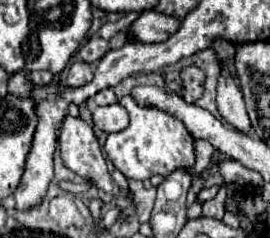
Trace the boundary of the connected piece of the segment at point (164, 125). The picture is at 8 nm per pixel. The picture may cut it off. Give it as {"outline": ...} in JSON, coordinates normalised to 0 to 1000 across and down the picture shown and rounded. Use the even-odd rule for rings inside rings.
{"outline":[[[463,403],[441,420],[456,454],[478,471],[478,529],[448,555],[404,563],[389,597],[389,639],[404,672],[426,681],[426,706],[456,723],[470,756],[544,756],[574,731],[626,739],[641,714],[678,706],[678,697],[715,697],[722,689],[722,647],[715,647],[715,580],[663,513],[656,496],[581,462],[581,454],[537,454],[515,445],[485,403]]]}

